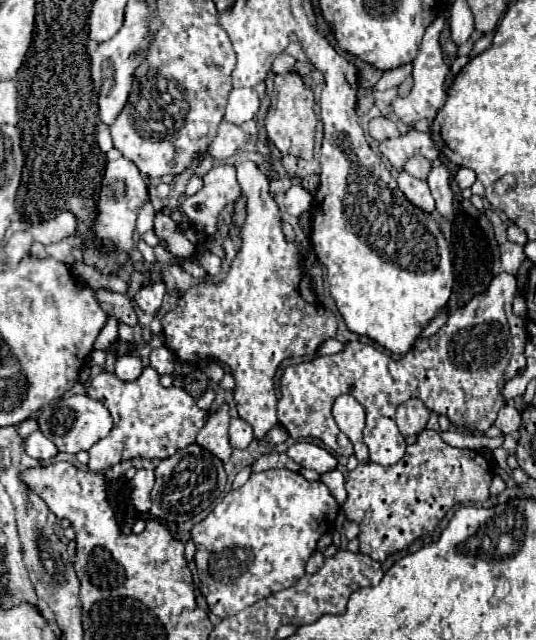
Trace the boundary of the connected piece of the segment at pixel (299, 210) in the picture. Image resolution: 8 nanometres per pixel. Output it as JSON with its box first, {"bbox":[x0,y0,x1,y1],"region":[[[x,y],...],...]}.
{"bbox":[284,185,313,217],"region":[[[295,185],[285,193],[284,204],[289,214],[299,217],[304,212],[309,212],[313,201],[313,196],[307,190],[301,185]]]}

